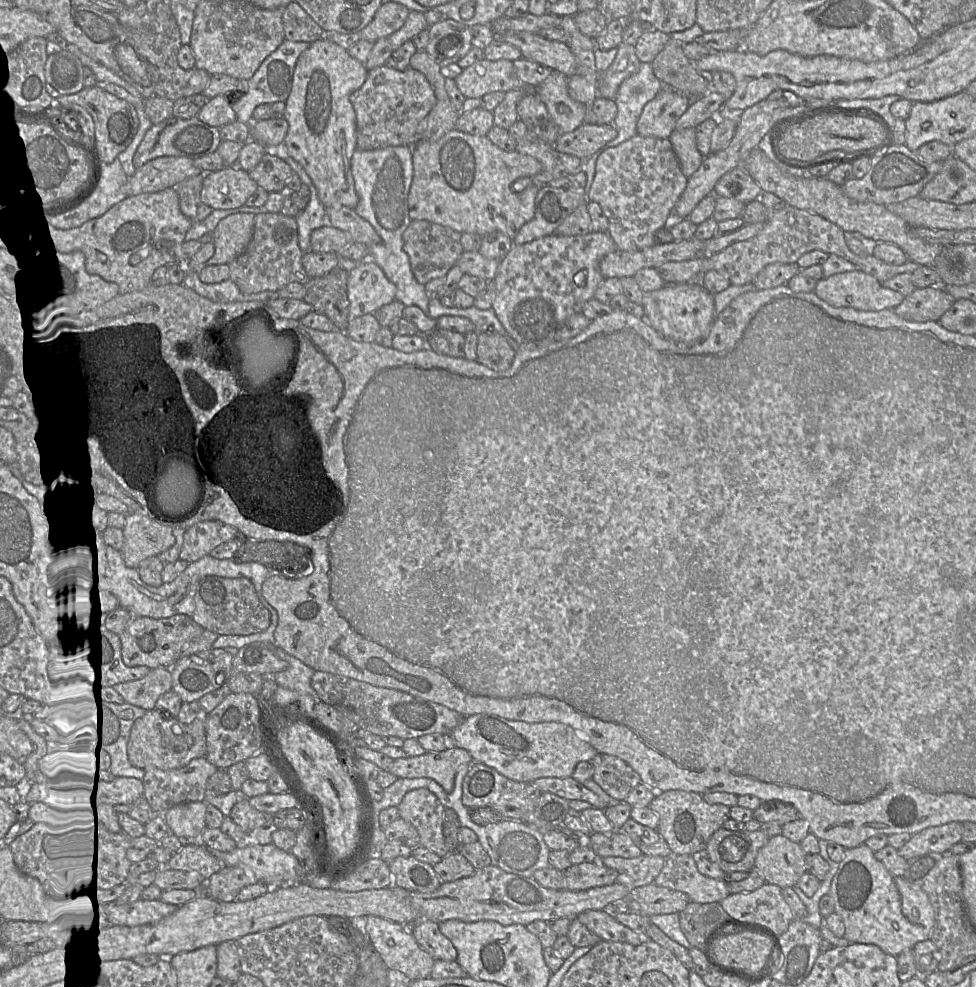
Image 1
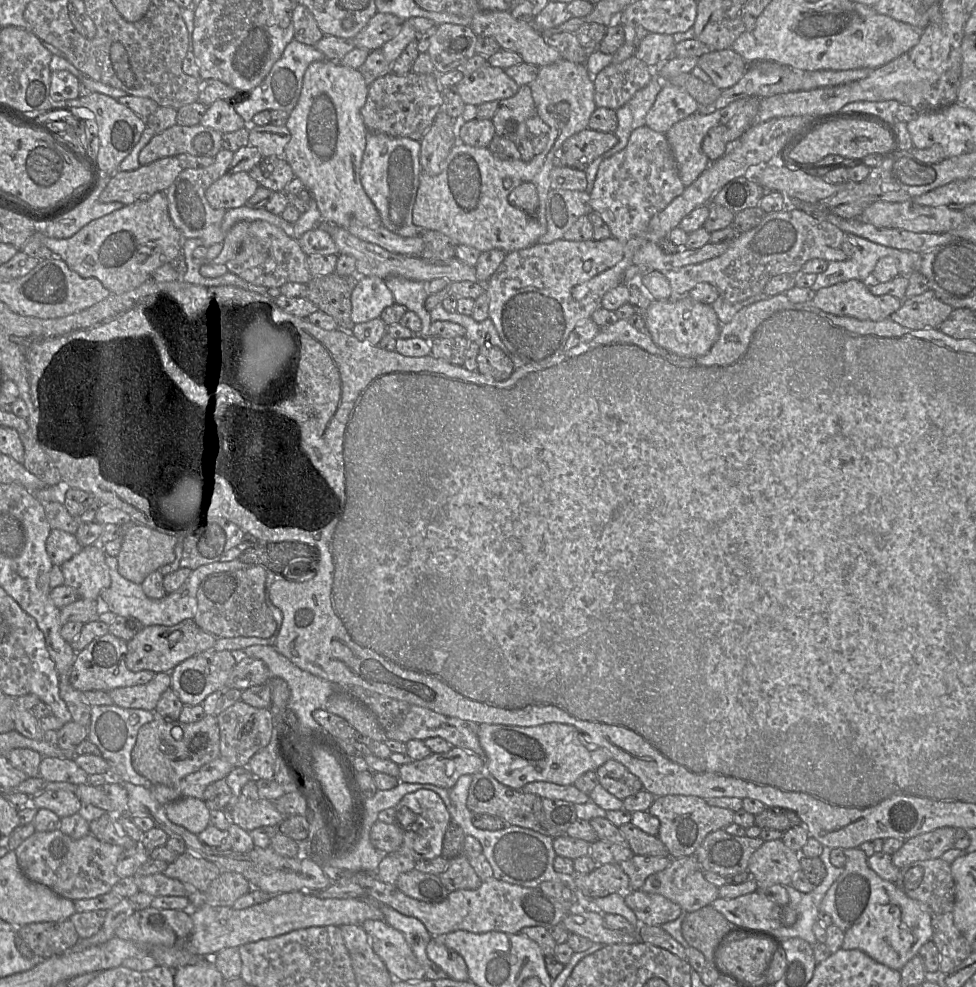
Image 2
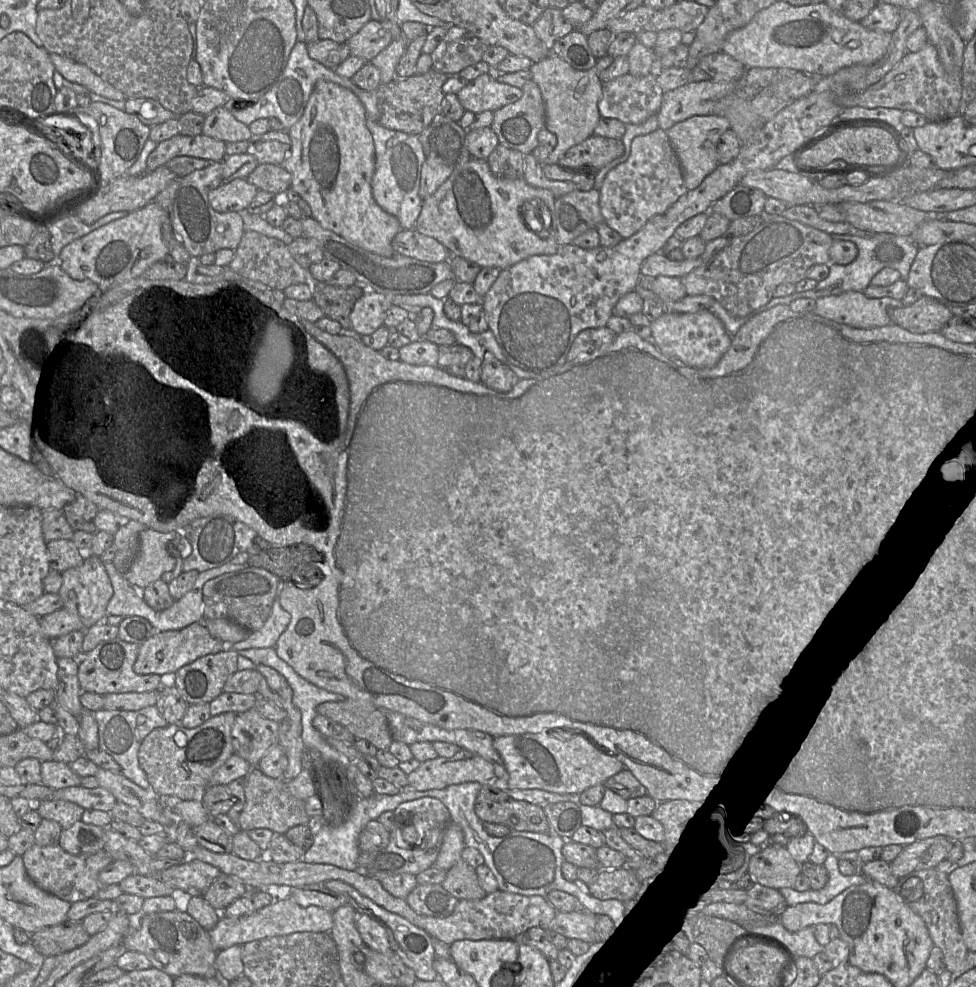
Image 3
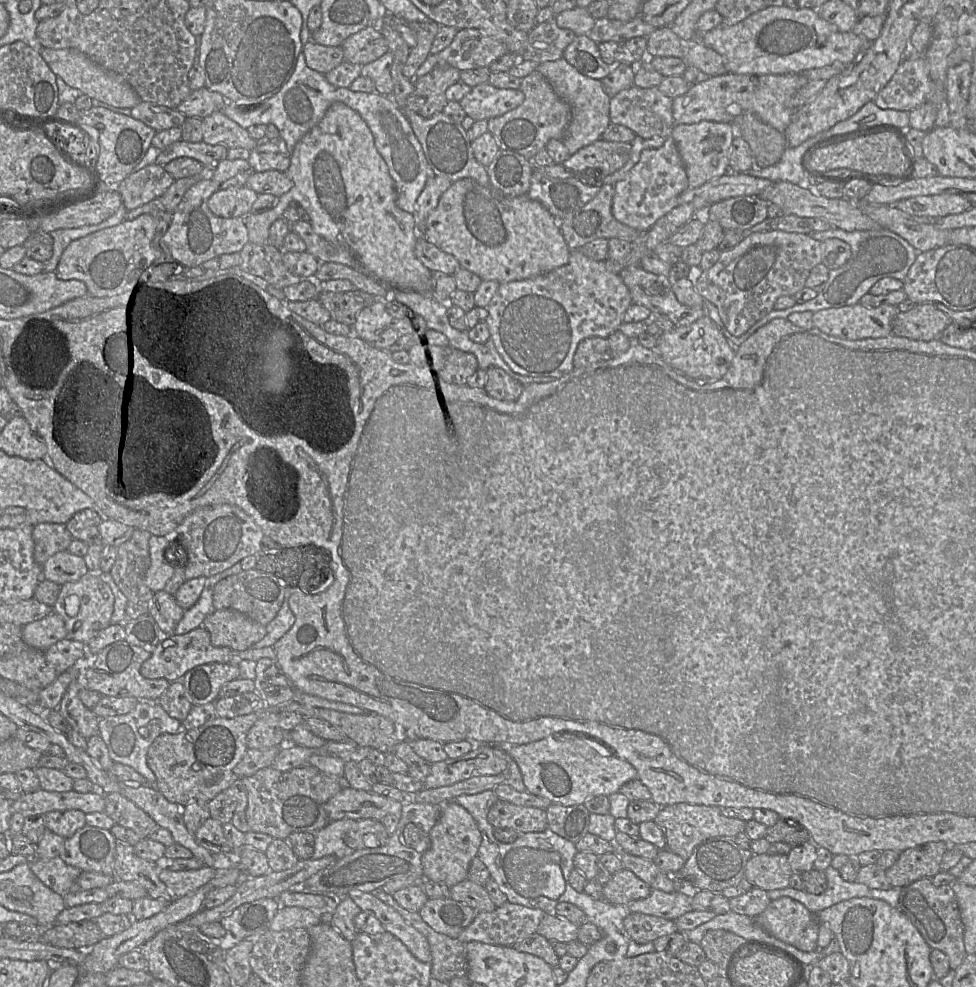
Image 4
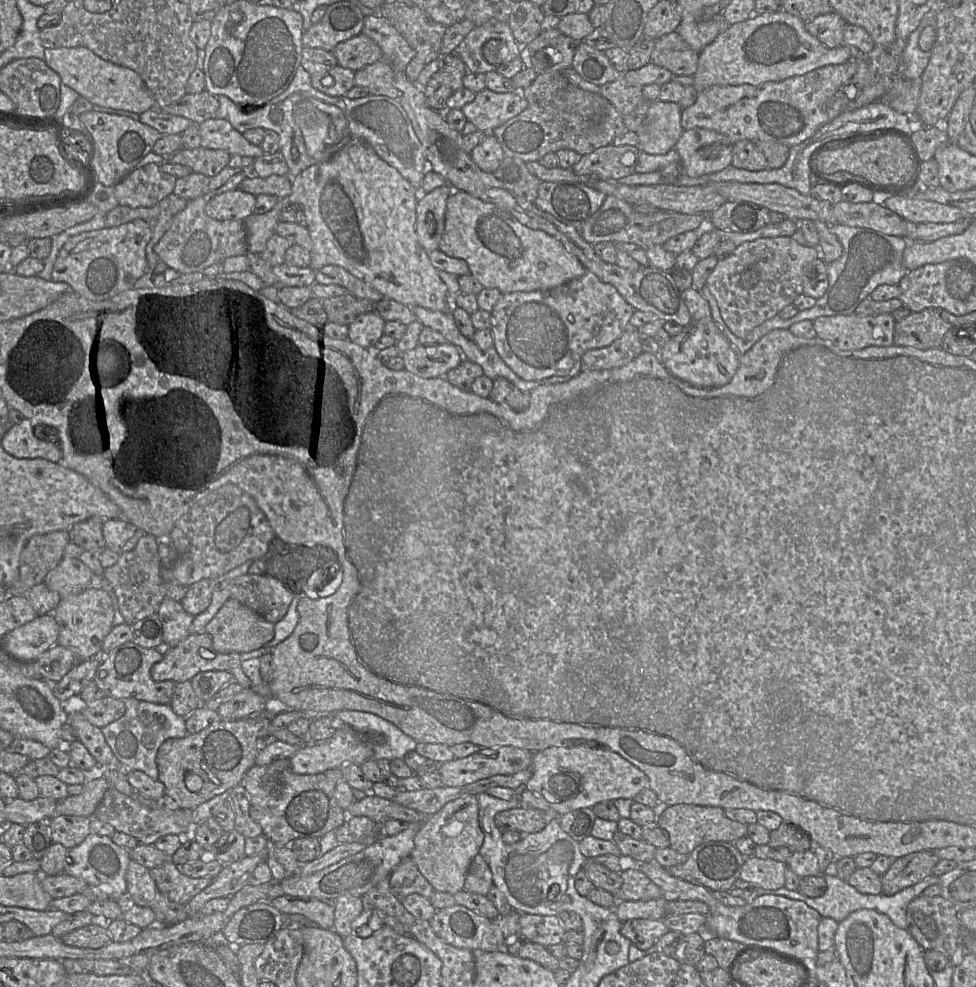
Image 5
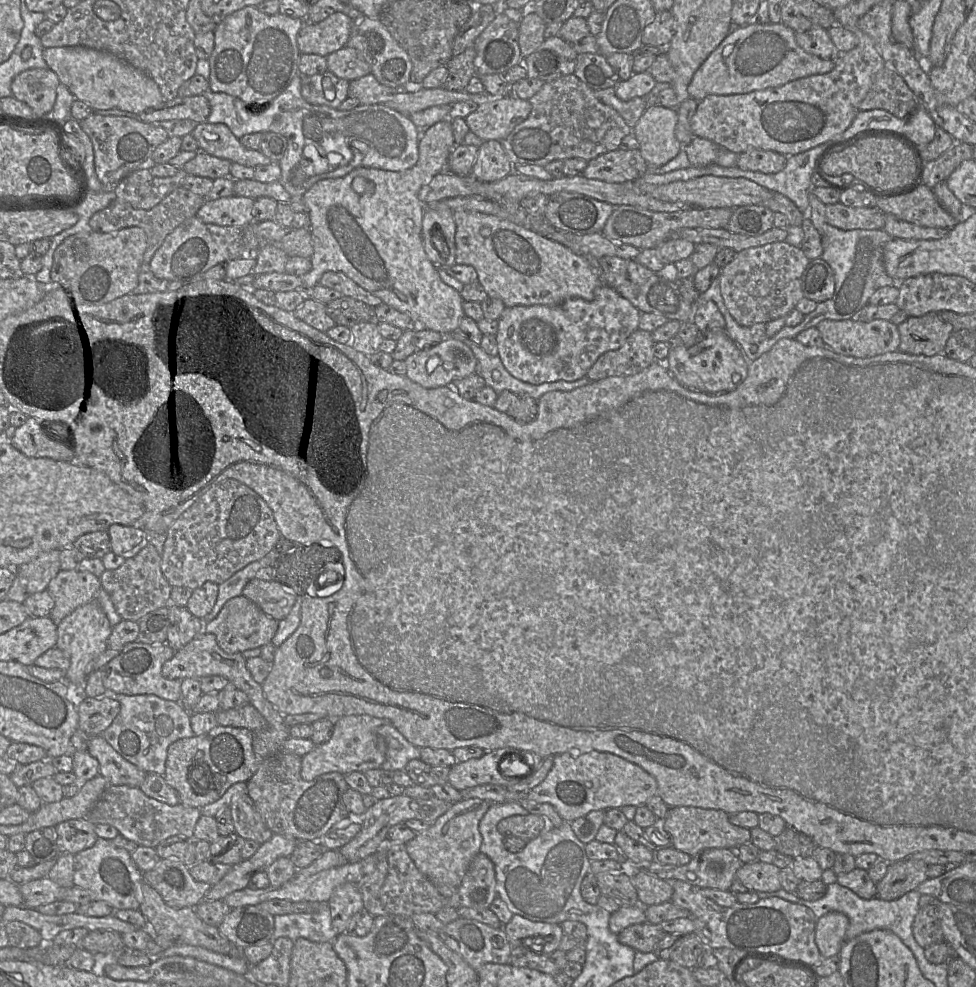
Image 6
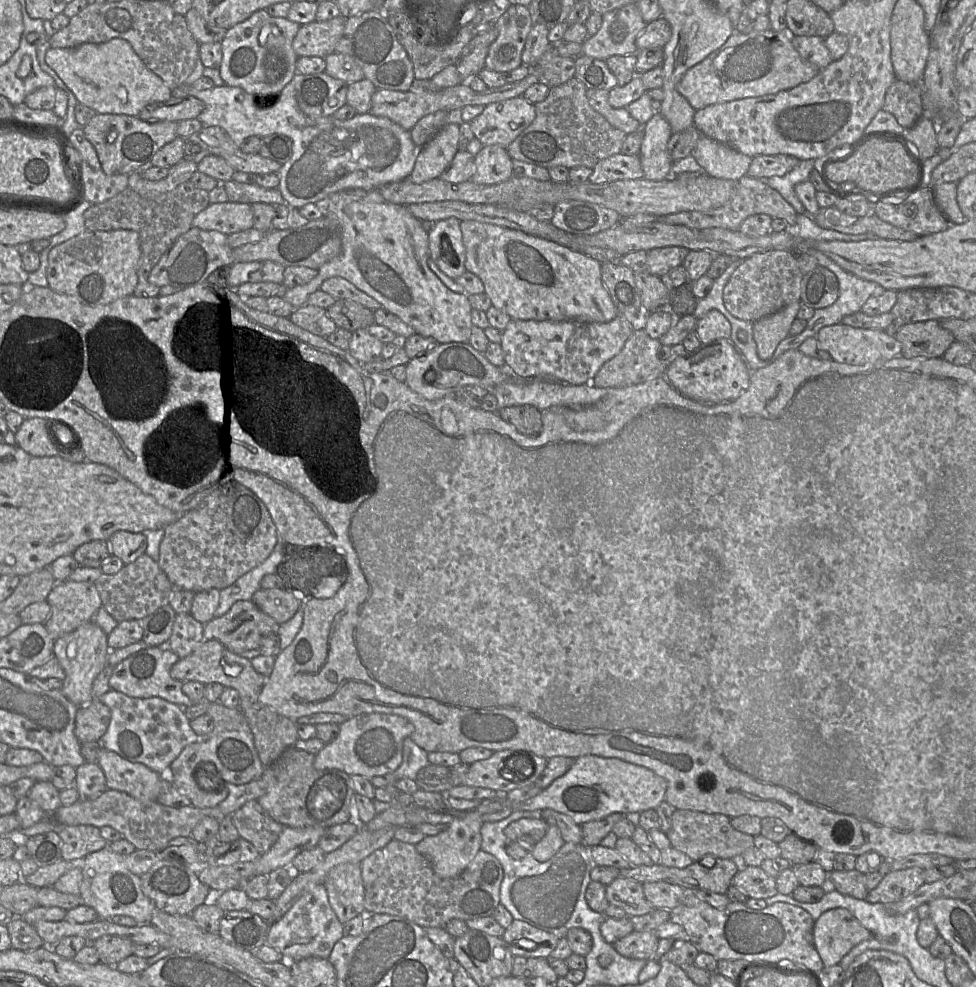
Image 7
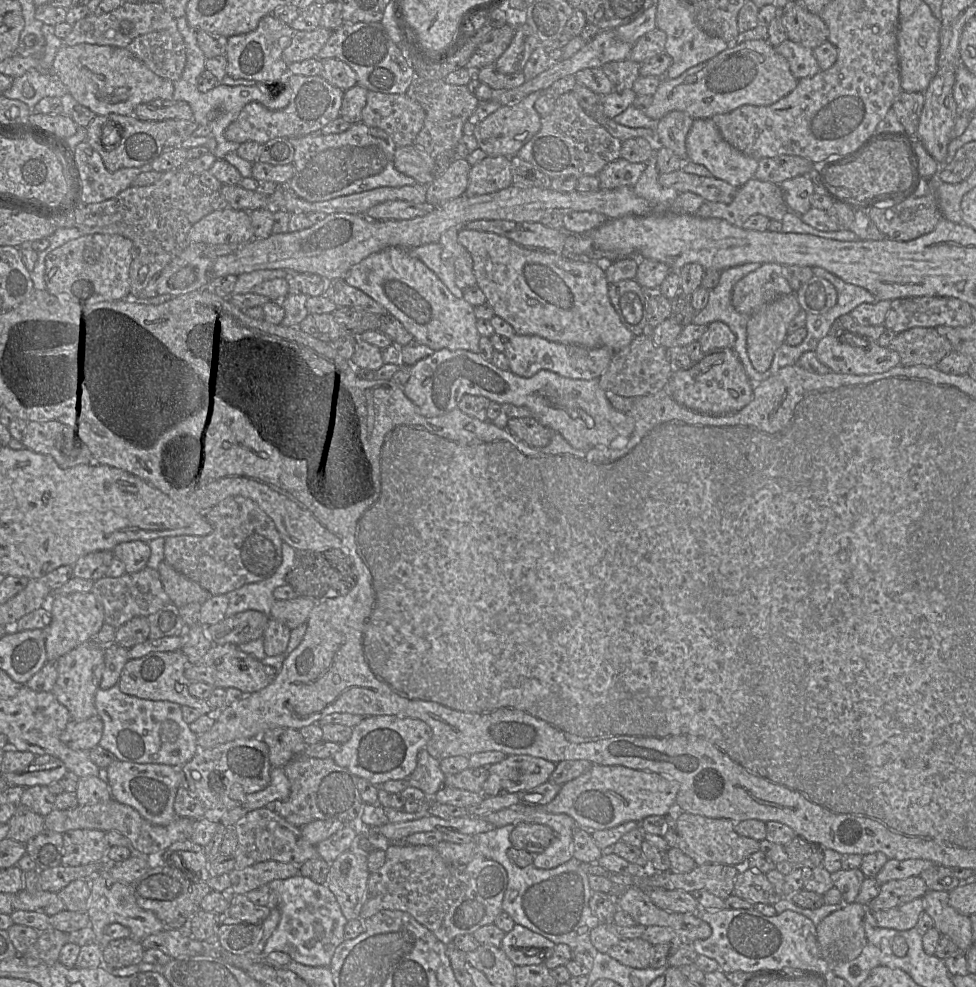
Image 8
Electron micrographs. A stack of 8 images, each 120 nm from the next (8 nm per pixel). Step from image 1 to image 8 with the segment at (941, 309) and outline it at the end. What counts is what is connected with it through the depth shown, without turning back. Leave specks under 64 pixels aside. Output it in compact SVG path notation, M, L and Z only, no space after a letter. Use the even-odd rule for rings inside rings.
M915 327L897 334L888 346L899 353L905 366L936 366L953 346L935 328Z

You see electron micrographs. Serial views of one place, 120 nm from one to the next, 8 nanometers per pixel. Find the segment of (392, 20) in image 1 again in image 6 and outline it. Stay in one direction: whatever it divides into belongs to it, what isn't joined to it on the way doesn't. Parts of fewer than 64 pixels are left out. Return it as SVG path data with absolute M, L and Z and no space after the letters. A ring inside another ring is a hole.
M345 46L327 57L328 70L349 82L371 73L371 66L358 50Z

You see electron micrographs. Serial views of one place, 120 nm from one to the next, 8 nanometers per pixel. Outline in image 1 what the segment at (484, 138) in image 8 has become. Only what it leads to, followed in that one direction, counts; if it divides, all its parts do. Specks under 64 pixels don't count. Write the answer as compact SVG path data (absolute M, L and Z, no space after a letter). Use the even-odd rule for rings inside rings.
M482 59L465 68L454 78L458 90L465 98L478 98L492 92L509 92L521 87L511 60Z

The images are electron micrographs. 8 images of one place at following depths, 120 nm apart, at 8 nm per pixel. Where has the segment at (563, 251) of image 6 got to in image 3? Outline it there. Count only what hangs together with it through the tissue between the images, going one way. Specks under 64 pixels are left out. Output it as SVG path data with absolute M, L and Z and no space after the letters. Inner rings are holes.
M471 158L468 162L457 166L449 178L430 196L423 199L422 209L417 218L415 228L419 233L432 237L443 244L452 256L464 258L483 267L495 267L500 270L508 268L523 259L534 255L553 255L560 245L557 242L557 216L555 213L554 194L547 189L535 188L524 178L503 179L493 175L486 160ZM526 202L538 202L547 206L548 215L544 217L538 207L535 217L541 218L540 231L549 230L546 239L532 230L522 215L522 207Z

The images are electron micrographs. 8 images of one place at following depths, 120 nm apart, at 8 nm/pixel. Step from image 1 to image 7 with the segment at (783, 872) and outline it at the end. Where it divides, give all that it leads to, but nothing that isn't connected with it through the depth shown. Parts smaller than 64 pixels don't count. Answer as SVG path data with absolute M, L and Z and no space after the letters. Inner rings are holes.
M742 866L732 885L751 898L766 899L778 894L776 878L769 876L761 866Z

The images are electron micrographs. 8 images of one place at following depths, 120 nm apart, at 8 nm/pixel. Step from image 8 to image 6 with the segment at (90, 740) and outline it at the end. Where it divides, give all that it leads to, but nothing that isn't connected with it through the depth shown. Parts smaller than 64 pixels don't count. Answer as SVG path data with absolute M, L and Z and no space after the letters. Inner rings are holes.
M76 695L78 729L93 737L101 735L120 712L120 703L110 697L84 697Z

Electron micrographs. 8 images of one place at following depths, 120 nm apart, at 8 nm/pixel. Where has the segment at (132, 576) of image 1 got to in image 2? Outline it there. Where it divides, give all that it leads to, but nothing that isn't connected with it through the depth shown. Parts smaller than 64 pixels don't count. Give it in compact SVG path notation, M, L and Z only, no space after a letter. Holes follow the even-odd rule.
M106 555L105 561L109 568L111 583L110 586L99 595L98 600L102 608L113 612L115 615L135 618L144 626L173 626L183 620L193 619L197 607L197 590L200 583L207 575L215 572L245 569L250 566L260 566L245 564L238 559L234 559L229 562L216 561L205 564L192 570L186 581L176 591L167 593L162 598L153 599L143 592L141 585L131 582L120 575L118 572L117 557Z

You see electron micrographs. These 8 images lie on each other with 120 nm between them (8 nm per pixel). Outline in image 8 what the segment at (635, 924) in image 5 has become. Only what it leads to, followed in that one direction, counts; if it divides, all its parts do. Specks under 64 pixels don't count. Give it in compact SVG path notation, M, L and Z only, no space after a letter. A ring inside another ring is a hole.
M642 938L621 939L607 954L625 966L637 969L651 967L655 947Z

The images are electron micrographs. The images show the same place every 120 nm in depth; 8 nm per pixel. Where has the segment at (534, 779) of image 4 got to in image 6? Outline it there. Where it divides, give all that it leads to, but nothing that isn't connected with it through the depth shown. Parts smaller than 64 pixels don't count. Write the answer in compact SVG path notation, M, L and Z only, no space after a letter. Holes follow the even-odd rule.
M565 752L553 757L553 765L545 779L529 790L527 797L550 803L564 821L586 815L593 810L645 805L658 793L656 779L635 763L610 752Z

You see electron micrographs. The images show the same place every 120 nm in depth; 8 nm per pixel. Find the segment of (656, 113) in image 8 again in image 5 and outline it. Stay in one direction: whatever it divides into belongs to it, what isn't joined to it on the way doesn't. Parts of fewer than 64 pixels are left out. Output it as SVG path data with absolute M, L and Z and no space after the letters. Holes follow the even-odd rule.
M782 9L769 14L753 14L744 21L731 24L700 52L698 67L693 75L693 86L700 93L715 85L760 85L765 82L780 82L827 65L845 63L854 52L853 48L845 44L835 48L825 46L806 30L803 20Z

